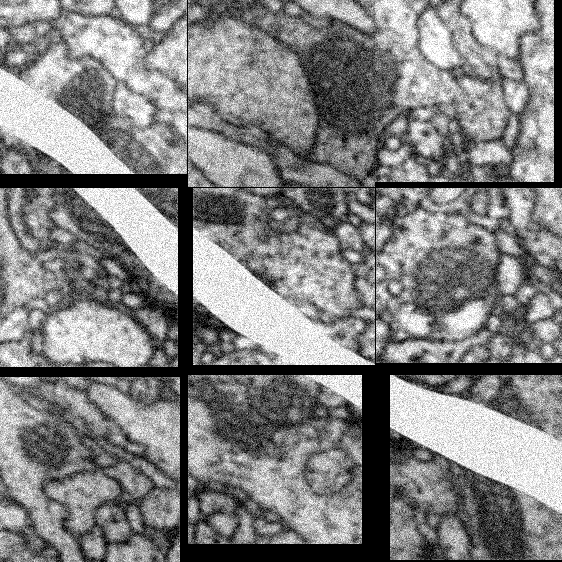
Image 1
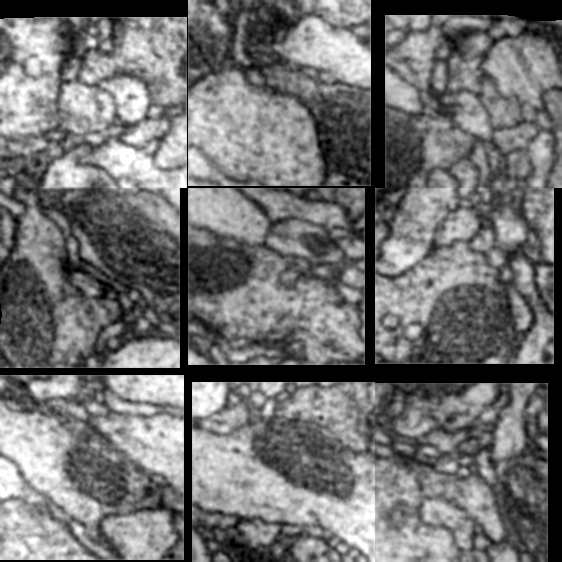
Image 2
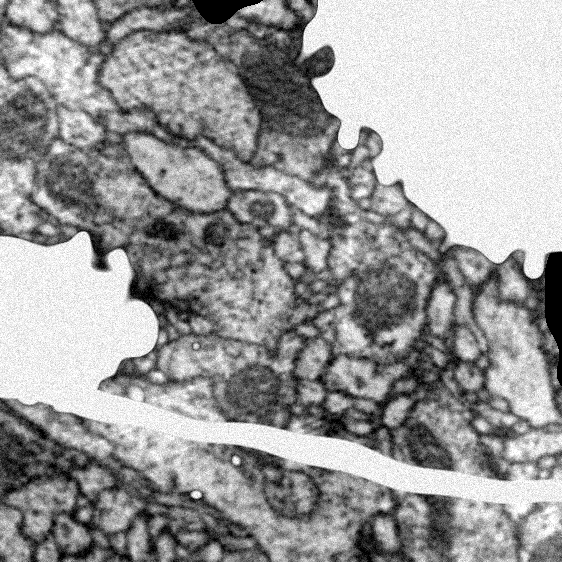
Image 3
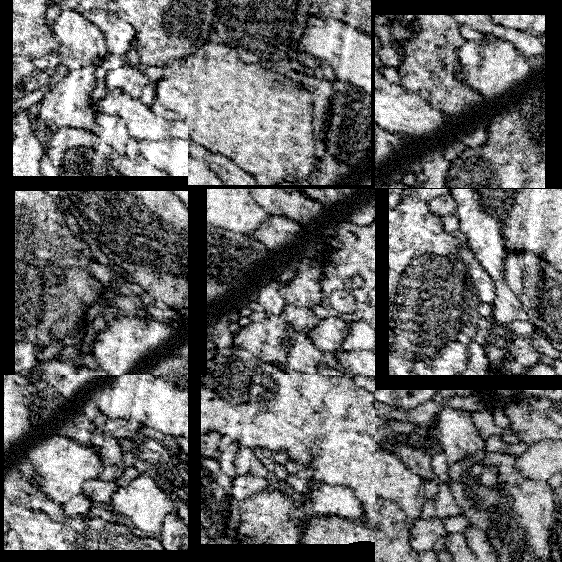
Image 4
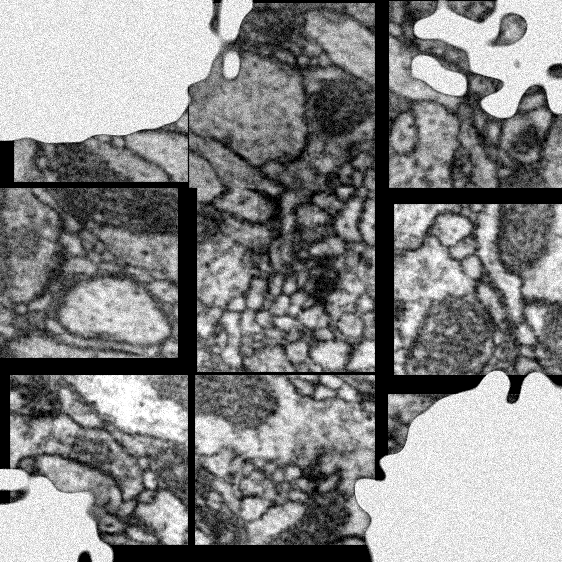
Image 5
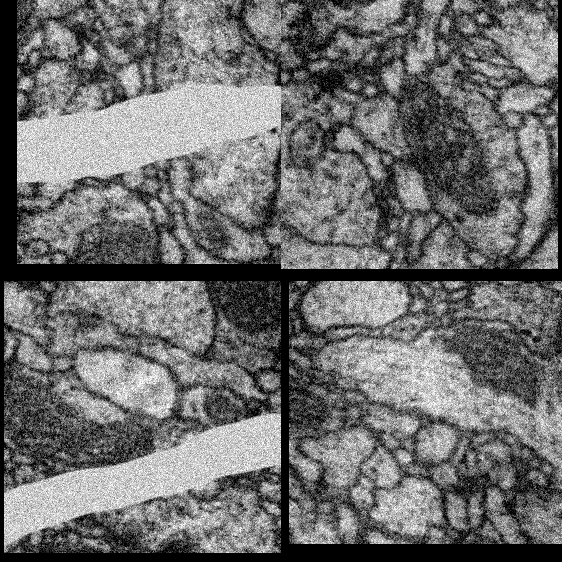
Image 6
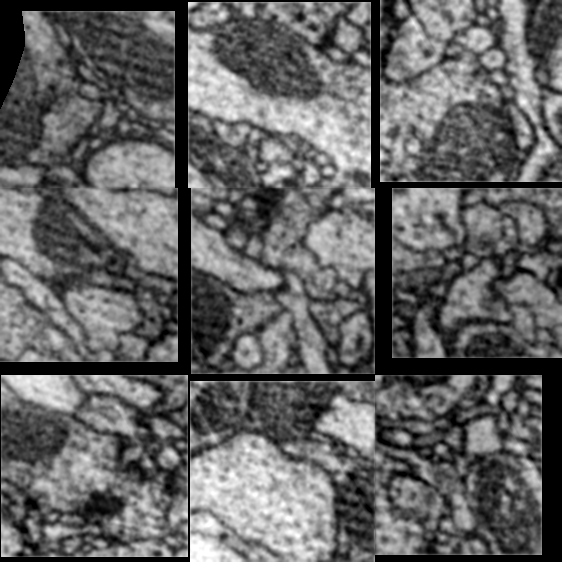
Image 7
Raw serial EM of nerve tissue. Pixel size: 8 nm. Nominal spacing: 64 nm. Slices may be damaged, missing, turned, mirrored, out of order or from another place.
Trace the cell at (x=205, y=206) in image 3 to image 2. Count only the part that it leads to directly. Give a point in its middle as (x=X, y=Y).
(x=209, y=204)

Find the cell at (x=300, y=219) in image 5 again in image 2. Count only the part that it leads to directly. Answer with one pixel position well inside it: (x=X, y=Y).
(x=354, y=248)

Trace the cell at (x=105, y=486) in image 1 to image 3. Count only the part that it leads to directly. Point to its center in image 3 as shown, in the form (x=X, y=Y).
(x=41, y=500)

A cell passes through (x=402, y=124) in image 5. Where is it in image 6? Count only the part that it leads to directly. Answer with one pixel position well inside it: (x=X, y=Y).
(x=62, y=40)

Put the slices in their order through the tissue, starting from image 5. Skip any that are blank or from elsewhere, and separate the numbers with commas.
5, 4, 7, 2, 6, 1, 3

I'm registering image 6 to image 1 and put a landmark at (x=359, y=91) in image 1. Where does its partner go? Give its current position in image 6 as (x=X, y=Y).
(x=253, y=285)

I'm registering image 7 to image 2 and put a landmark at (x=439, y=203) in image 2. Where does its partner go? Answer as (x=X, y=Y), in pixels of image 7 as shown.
(x=452, y=18)

